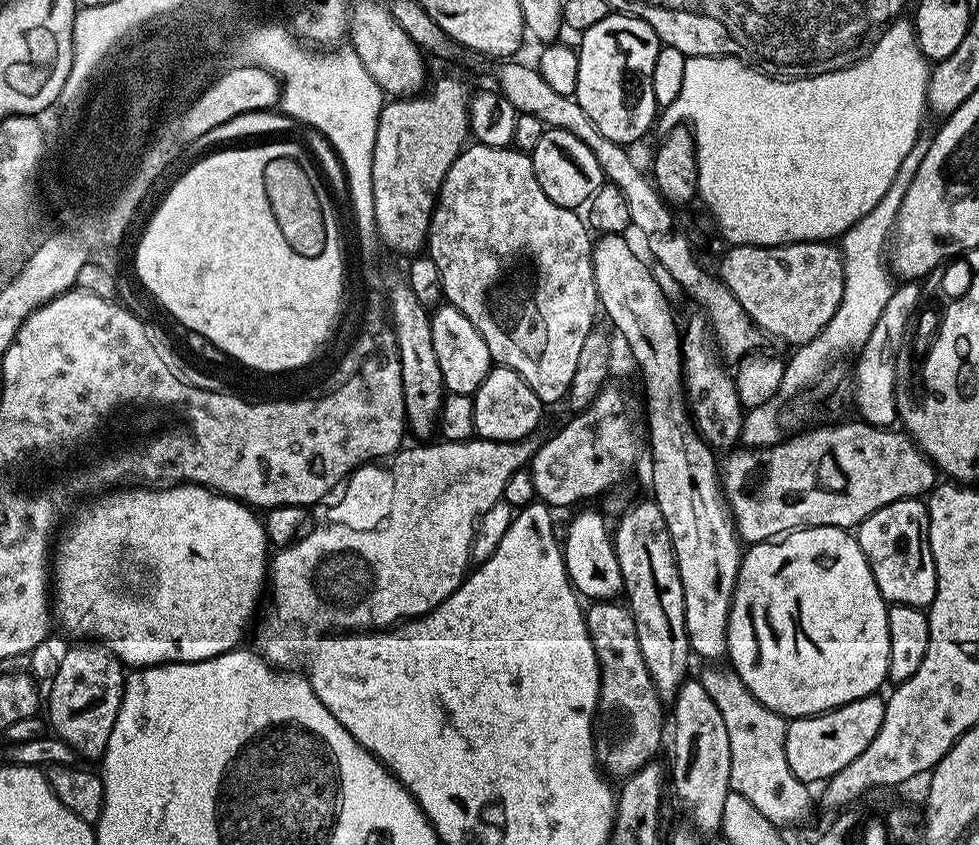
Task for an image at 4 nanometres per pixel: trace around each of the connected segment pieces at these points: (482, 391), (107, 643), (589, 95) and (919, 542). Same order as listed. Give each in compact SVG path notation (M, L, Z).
M493 367L488 377L478 386L472 396L474 406L474 426L476 436L482 440L496 440L498 442L514 442L524 440L537 431L540 424L540 408L542 402L534 390L514 370Z
M183 482L173 483L171 486L120 486L115 490L105 491L103 494L93 495L91 498L85 499L84 504L76 512L76 517L68 524L68 529L64 533L59 533L58 539L54 544L54 551L50 556L50 611L54 617L55 623L60 624L60 628L70 635L76 636L72 638L91 638L93 641L102 642L105 648L112 651L120 663L129 669L149 668L155 664L181 664L182 662L202 662L206 658L214 658L223 652L230 652L234 648L241 647L244 631L248 628L248 623L252 620L252 615L256 612L256 603L260 600L260 595L265 595L266 581L270 576L270 541L266 530L264 529L264 521L249 505L236 500L232 496L223 496L221 492L214 492L210 488L203 488L201 484L185 484Z
M609 14L583 32L579 40L575 100L610 142L632 146L658 120L656 63L662 51L660 40L649 24L627 14Z
M923 499L899 500L874 510L855 529L854 535L866 562L878 582L878 590L889 605L905 604L911 608L927 609L934 602L936 571L928 541L928 506Z

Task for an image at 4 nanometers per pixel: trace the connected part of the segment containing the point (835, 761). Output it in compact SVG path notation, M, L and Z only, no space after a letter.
M877 694L858 698L854 702L846 702L846 706L838 706L829 712L817 716L803 716L797 720L788 720L786 730L786 762L790 762L790 770L794 770L794 778L809 786L827 782L838 770L846 770L870 742L882 730L882 718L886 718L886 700Z

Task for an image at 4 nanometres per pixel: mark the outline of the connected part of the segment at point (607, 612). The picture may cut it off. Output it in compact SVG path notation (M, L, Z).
M616 600L589 603L584 613L584 621L590 630L590 642L594 642L594 654L598 658L600 667L600 697L596 703L594 717L596 759L609 777L623 778L649 764L657 755L660 739L663 736L665 739L666 736L666 708L650 678L650 670L646 670L646 662L642 662L642 649L638 646L638 630L634 626L634 618L627 603Z

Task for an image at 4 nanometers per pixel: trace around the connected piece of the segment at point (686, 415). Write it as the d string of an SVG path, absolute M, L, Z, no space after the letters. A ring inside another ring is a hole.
M601 235L592 245L594 262L594 284L598 290L600 308L608 315L607 323L624 339L630 355L636 359L640 374L644 378L644 396L648 399L648 428L646 424L646 444L652 448L652 492L662 518L670 530L674 558L678 574L682 578L682 598L686 602L686 634L688 646L704 662L716 662L728 655L728 615L732 605L734 586L740 569L742 541L736 534L728 502L724 499L722 476L718 471L717 453L712 445L701 438L696 425L690 419L690 404L686 399L684 386L684 357L682 355L682 332L676 328L672 317L672 304L664 293L656 276L636 257L634 249L628 245L627 235Z

